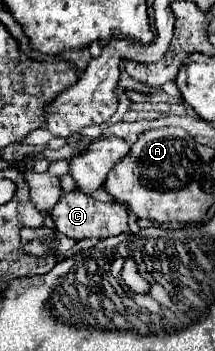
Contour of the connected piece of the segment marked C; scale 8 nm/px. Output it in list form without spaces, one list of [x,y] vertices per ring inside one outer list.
[[[72,191],[60,197],[56,207],[50,211],[56,231],[64,233],[66,237],[72,237],[76,241],[80,239],[106,239],[110,235],[128,233],[128,211],[122,203],[102,203],[92,199],[90,195],[80,195],[80,191]]]

